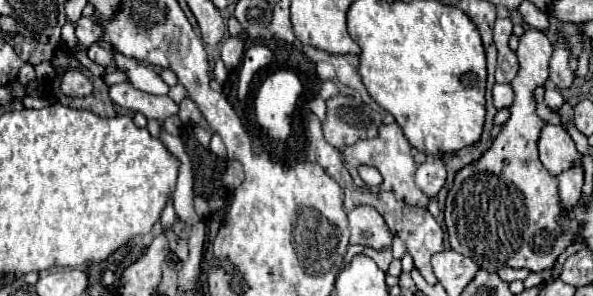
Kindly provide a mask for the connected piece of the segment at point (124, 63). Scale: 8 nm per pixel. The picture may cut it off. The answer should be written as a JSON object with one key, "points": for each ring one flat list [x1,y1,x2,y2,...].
{"points":[[98,39,96,45,112,51,112,65,114,65,118,71,126,73,126,75,128,75,128,81,130,81,136,89,140,89,140,91,144,91,144,93,152,93,152,95,166,95,166,93,168,93,168,85,160,79,160,75,158,75,156,69,146,67,146,65,138,65,136,61,124,57,120,51,116,51,116,49,114,49,110,43,106,43,104,39]]}

